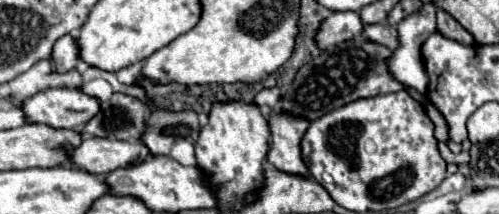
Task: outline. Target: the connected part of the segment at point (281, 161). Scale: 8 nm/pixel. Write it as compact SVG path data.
M283 111L271 113L269 117L271 143L269 143L267 161L279 171L309 177L309 171L301 159L301 147L299 147L299 141L307 131L307 127L309 127L307 119L297 119L295 115L285 115Z

